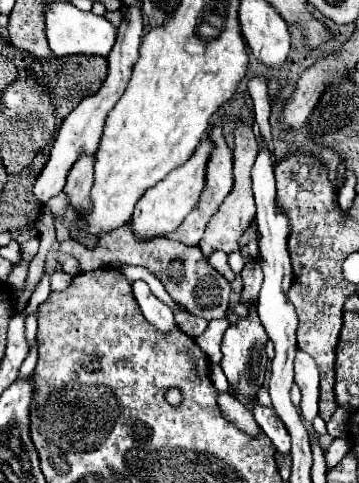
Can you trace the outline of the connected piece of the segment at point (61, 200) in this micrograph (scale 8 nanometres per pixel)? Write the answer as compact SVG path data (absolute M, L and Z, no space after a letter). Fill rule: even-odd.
M61 191L61 195L53 197L53 199L51 199L47 205L49 205L49 209L51 209L53 217L55 217L57 221L61 221L61 219L65 217L67 207L69 207L69 203L67 203L67 193L65 193L65 191Z

